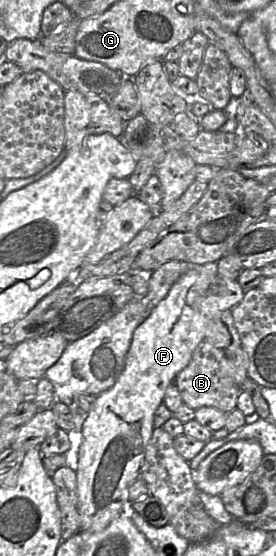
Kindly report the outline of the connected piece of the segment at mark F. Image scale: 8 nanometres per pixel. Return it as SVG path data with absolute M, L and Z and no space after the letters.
M215 263L192 267L171 286L166 297L135 329L124 368L115 385L99 395L81 429L81 444L77 460L77 495L81 531L100 532L123 512L128 514L128 489L139 477L147 445L154 431L154 415L163 402L167 388L191 361L195 349L203 342L210 320L226 310L232 310L245 291L237 281L217 274Z

